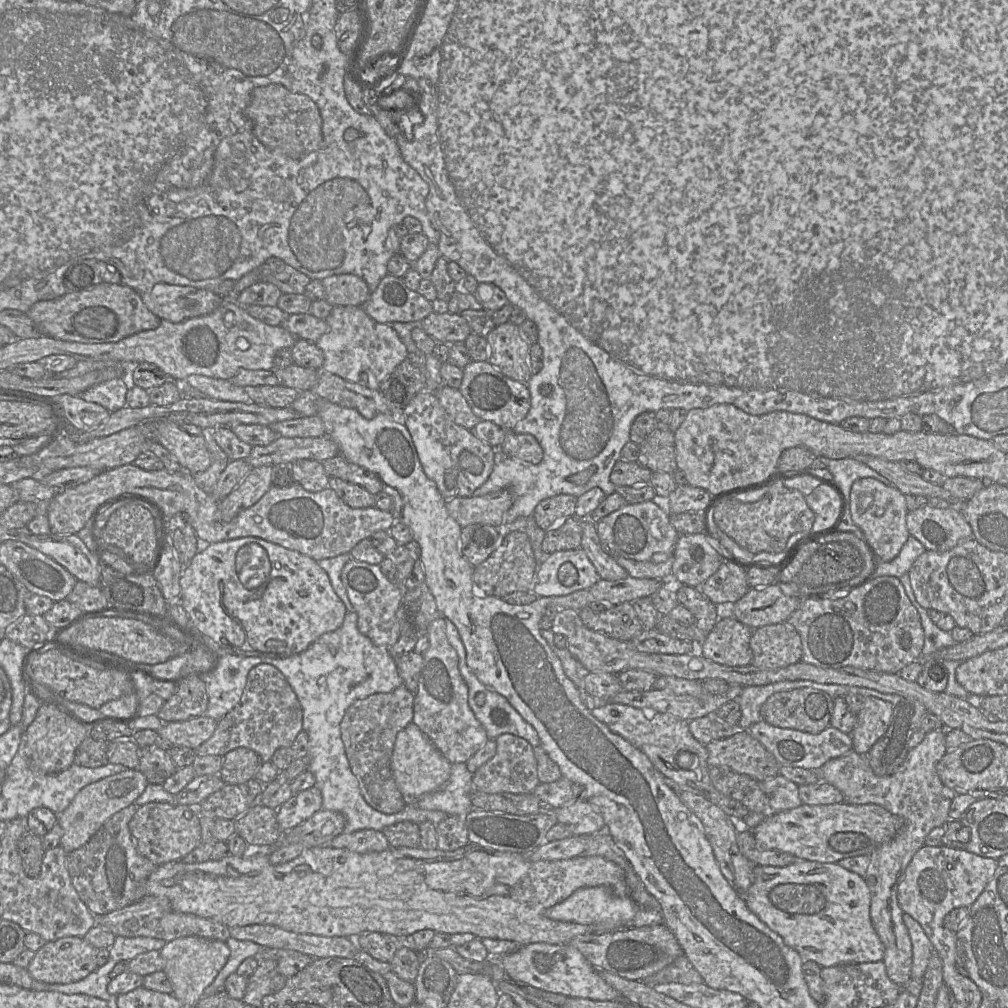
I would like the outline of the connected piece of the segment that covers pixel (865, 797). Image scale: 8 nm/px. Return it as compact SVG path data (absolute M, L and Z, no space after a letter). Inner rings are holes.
M946 729L928 732L923 741L911 749L900 767L891 775L876 775L866 754L850 751L830 759L820 769L820 782L833 785L842 792L846 803L877 804L903 821L896 836L870 854L870 863L864 880L870 890L870 918L872 925L884 946L886 972L890 980L903 988L911 978L912 944L903 922L904 912L898 900L898 886L908 864L925 845L929 832L943 826L949 820L949 811L956 793L945 786L936 771L936 764L948 751L945 742Z

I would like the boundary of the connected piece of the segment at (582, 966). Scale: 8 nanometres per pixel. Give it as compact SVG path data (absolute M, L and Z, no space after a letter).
M529 943L503 958L503 968L515 982L524 982L538 989L567 997L592 1000L619 1000L621 993L609 985L585 956L570 944Z

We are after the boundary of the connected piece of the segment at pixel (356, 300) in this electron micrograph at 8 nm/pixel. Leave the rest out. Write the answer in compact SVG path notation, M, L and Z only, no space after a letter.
M338 274L322 280L326 301L334 306L363 306L370 297L367 283L354 274Z

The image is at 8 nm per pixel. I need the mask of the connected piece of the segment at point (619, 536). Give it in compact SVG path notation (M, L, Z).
M659 499L624 504L596 523L601 546L629 576L661 581L671 579L674 562L674 548L679 538L670 523L669 513Z

